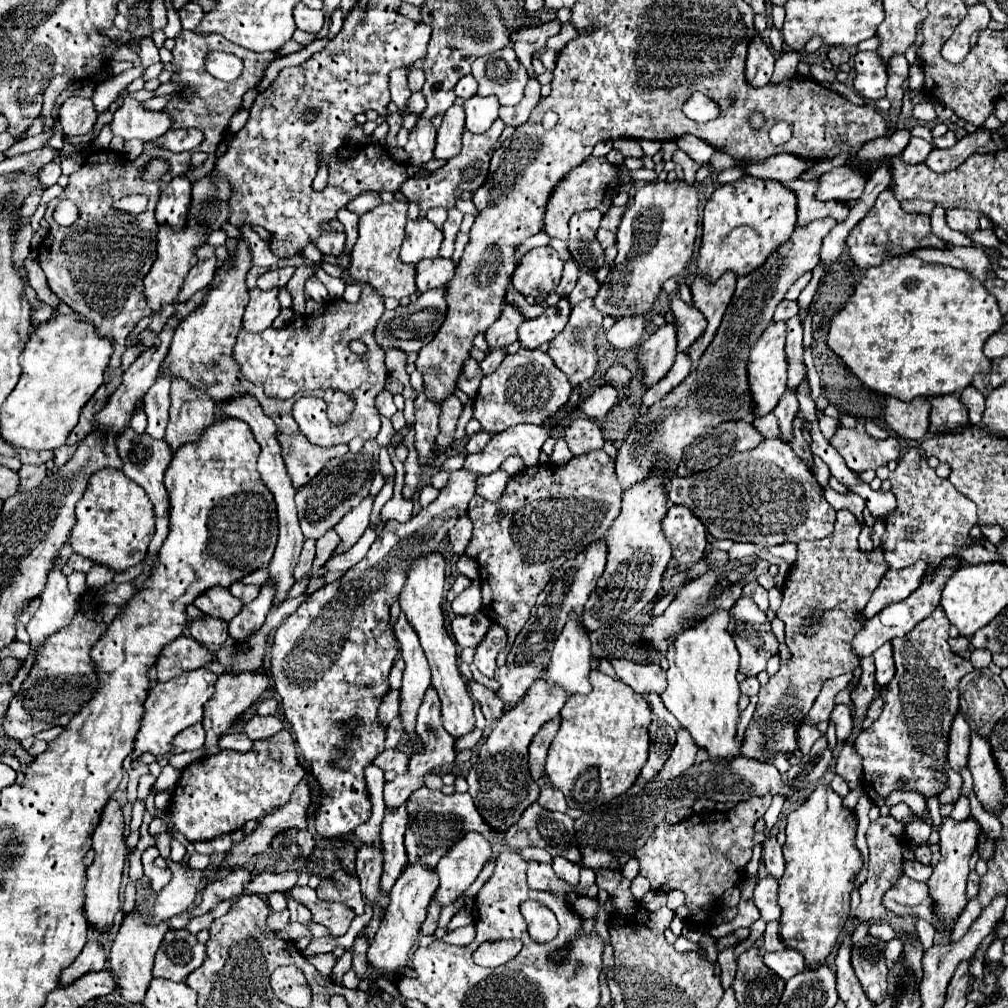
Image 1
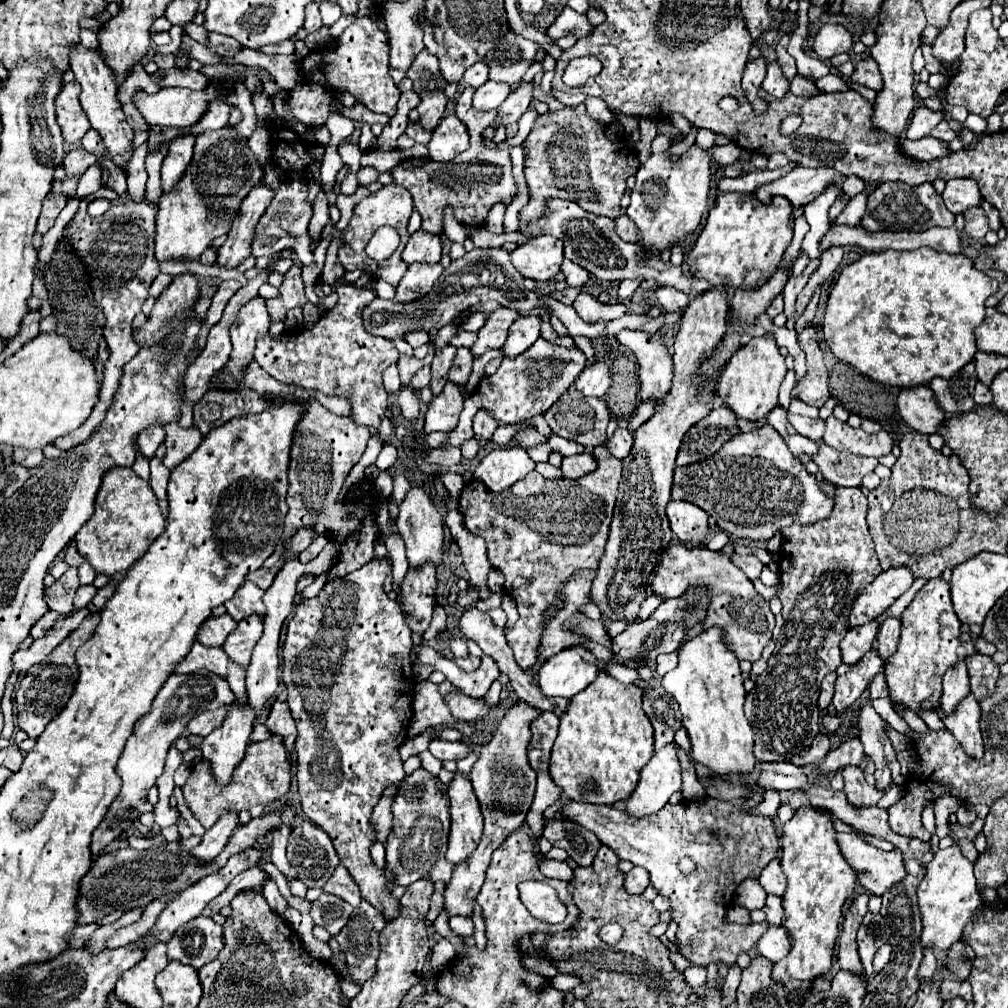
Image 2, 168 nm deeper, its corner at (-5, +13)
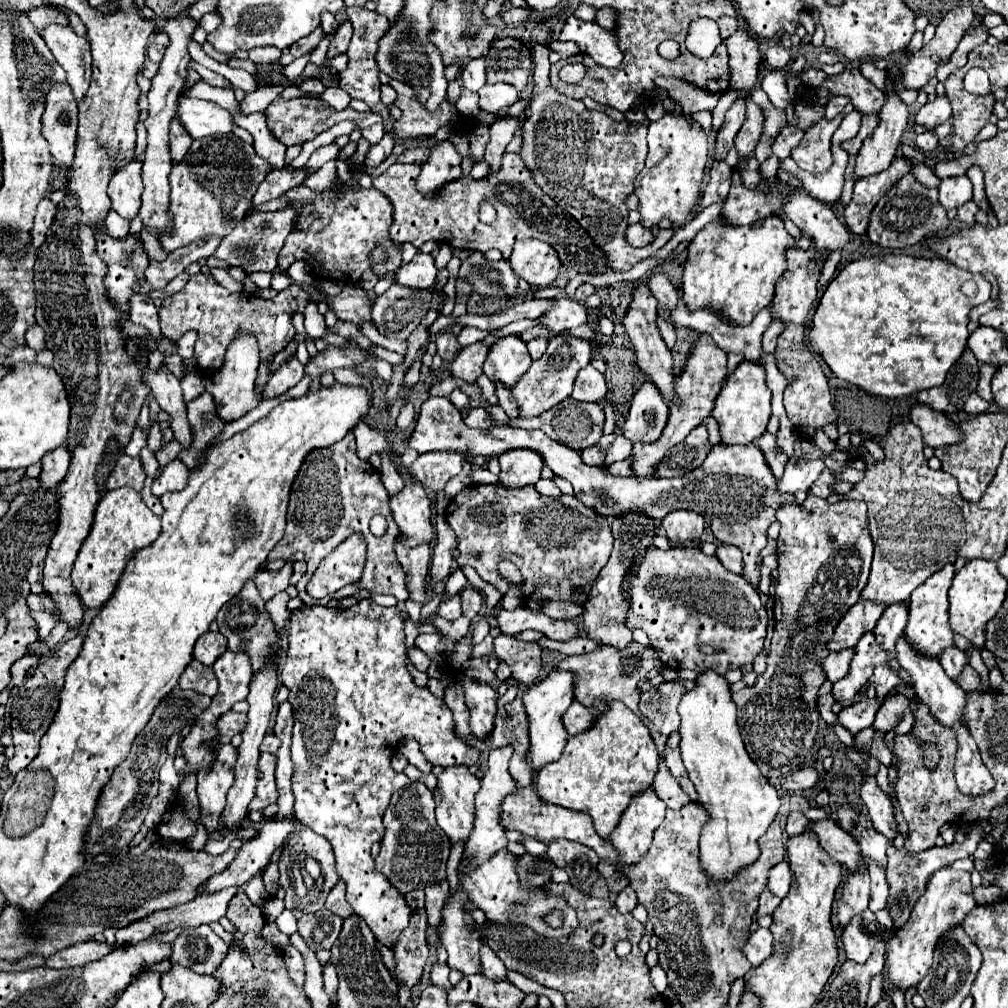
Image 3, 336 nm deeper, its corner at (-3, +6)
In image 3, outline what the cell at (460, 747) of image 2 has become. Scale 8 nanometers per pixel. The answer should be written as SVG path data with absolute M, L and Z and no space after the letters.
M362 599L358 605L354 605L352 609L340 611L340 609L330 609L330 607L300 607L296 611L292 611L290 615L290 627L288 627L288 653L286 653L286 663L282 669L282 683L290 689L290 697L288 701L294 707L294 731L292 731L292 745L290 745L290 757L294 763L294 775L292 775L292 789L294 789L294 815L296 819L310 827L312 831L320 833L322 837L326 837L334 849L336 855L336 873L340 875L340 879L346 883L346 901L350 903L350 907L354 909L354 913L358 917L362 917L368 927L372 929L376 941L380 941L384 947L394 949L394 943L398 939L398 935L408 927L410 917L412 917L412 909L406 905L404 895L400 891L396 891L396 887L392 887L388 883L388 879L376 871L374 867L374 859L370 857L370 847L374 843L378 843L384 837L384 825L382 825L382 815L390 803L390 797L394 791L402 789L408 785L408 777L404 777L404 773L396 773L390 767L390 757L394 755L398 743L402 737L414 737L420 743L422 753L426 755L426 759L432 765L440 765L440 767L448 767L448 765L476 765L480 759L480 751L476 751L476 747L470 747L466 741L458 739L458 735L454 733L454 719L452 719L452 711L450 707L444 703L444 699L434 697L426 687L418 687L408 669L406 669L406 657L404 657L404 613L398 607L382 607L372 599Z

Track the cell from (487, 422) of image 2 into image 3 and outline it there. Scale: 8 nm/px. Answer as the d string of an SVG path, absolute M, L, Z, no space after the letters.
M472 407L464 419L464 423L468 427L474 427L474 429L490 429L492 427L492 419L488 415L488 411L484 407Z

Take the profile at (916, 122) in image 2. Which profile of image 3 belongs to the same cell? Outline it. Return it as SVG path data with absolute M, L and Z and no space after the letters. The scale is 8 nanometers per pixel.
M938 95L932 103L926 103L924 107L920 107L920 111L916 113L916 121L920 125L926 125L926 127L932 129L934 125L948 121L950 115L952 115L952 107L948 103L948 97Z

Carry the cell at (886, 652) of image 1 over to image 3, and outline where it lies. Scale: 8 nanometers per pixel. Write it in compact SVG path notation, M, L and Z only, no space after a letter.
M892 603L884 609L882 617L878 619L876 627L874 627L874 635L876 641L886 649L886 651L894 651L894 643L900 637L900 633L904 631L908 621L908 605L906 603Z

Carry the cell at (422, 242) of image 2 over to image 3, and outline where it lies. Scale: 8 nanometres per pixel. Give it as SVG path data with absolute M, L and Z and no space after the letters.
M416 253L408 265L400 267L396 281L412 289L432 289L436 281L436 273L438 269L434 267L434 259L430 255Z

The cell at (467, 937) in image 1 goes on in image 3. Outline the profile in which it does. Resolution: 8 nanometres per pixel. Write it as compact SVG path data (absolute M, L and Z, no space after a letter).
M436 962L431 969L430 980L434 985L444 987L444 989L448 991L448 989L452 989L452 985L450 985L448 979L449 973L450 968L447 966L447 964L440 964Z

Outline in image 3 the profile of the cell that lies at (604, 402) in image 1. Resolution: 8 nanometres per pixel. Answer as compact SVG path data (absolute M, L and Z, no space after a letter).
M588 365L578 371L570 397L576 401L600 401L606 397L606 391L608 387L604 375L598 373L592 365Z

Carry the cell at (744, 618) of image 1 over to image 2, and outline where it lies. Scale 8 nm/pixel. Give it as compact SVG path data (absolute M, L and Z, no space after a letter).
M670 544L658 562L658 568L650 576L650 588L660 594L664 600L682 596L688 586L706 586L712 592L712 602L708 608L708 616L702 624L690 630L684 638L692 638L710 626L720 626L726 632L726 644L736 652L740 660L756 662L762 656L762 650L772 640L774 614L768 602L756 592L754 584L746 578L746 574L734 566L734 562L720 552L712 552L708 548L686 548L684 544Z

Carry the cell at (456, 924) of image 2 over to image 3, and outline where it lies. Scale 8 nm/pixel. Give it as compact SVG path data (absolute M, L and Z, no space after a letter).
M486 944L480 947L480 957L482 957L482 969L484 969L484 977L492 979L492 981L504 981L506 979L506 967L504 963L496 957L496 953Z

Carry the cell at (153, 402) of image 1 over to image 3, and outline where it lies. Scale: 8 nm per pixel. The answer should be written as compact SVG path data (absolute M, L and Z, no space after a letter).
M120 455L114 471L106 479L106 489L112 491L112 489L118 489L118 487L132 487L134 491L140 493L142 487L144 487L144 479L146 479L146 473L142 469L140 459Z

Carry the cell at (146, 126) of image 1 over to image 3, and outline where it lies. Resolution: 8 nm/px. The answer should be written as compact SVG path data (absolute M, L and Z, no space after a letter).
M182 97L178 103L178 115L192 139L214 133L230 133L234 129L232 115L212 101Z

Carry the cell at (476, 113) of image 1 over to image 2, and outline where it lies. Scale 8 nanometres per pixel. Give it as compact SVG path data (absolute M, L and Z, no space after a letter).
M488 80L480 88L476 88L476 92L474 92L474 108L482 110L482 112L496 110L506 100L508 94L510 94L510 86L508 84Z

